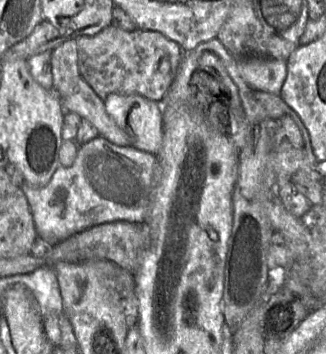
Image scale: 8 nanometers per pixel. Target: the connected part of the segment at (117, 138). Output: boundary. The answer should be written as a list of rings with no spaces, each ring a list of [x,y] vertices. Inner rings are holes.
[[[83,79],[79,80],[75,91],[61,101],[65,111],[76,112],[88,120],[100,136],[119,146],[132,146],[128,135],[108,115],[105,99],[102,99]]]

